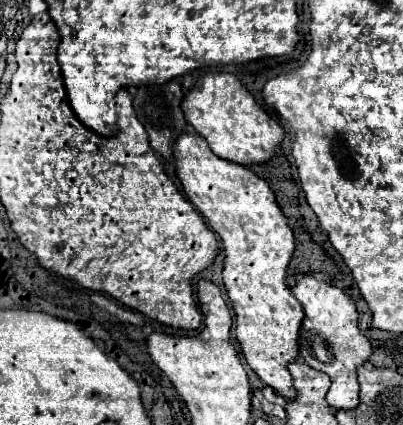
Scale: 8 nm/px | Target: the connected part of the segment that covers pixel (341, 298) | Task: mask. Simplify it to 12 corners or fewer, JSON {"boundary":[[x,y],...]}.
{"boundary":[[302,275],[300,359],[330,375],[326,401],[358,405],[370,357],[352,297]]}

